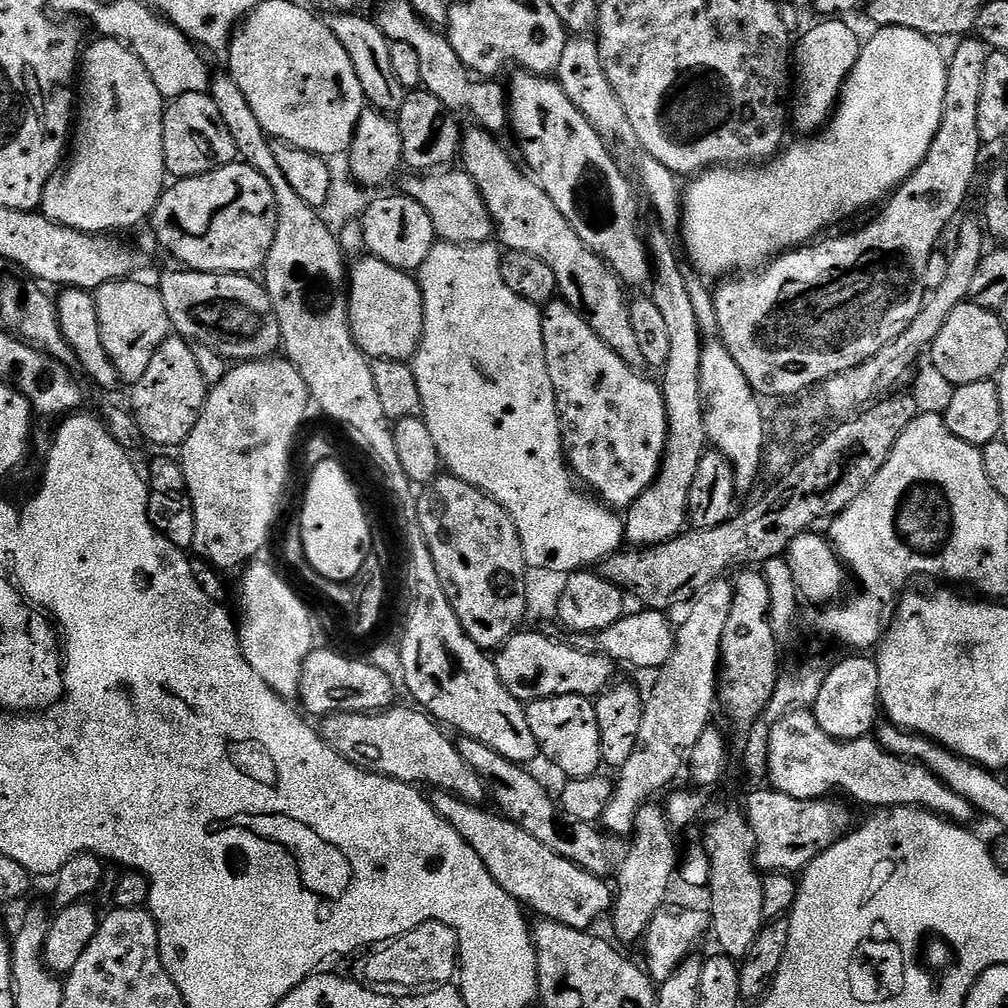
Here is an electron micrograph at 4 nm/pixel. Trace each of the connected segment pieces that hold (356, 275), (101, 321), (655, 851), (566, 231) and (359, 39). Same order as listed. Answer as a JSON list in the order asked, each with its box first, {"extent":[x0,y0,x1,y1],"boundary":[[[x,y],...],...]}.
[{"extent":[346,254,424,361],"boundary":[[[371,254],[353,264],[356,265],[353,268],[351,265],[346,284],[348,318],[357,346],[369,358],[411,361],[424,336],[424,296],[420,293],[419,283],[409,273]]]},{"extent":[95,278,170,386],"boundary":[[[136,278],[115,280],[95,289],[96,309],[98,310],[98,330],[102,336],[102,346],[110,362],[118,370],[125,385],[135,386],[146,374],[154,350],[170,335],[170,325],[166,306],[160,297],[159,287],[139,284]]]},{"extent":[610,802,678,945],"boundary":[[[649,802],[642,806],[642,810],[638,810],[630,837],[632,845],[616,872],[616,884],[614,880],[614,907],[610,917],[612,916],[612,928],[616,931],[615,939],[621,945],[639,945],[654,914],[665,907],[668,883],[674,880],[674,873],[678,868],[678,852],[676,856],[672,835],[665,809],[661,805],[659,808],[656,802]]]},{"extent":[458,126,644,369],"boundary":[[[479,126],[469,129],[461,135],[458,156],[461,161],[464,159],[463,171],[482,194],[486,210],[490,212],[495,239],[505,249],[542,258],[542,262],[554,270],[559,295],[584,319],[586,326],[590,326],[590,330],[594,330],[594,334],[598,334],[598,338],[602,338],[622,362],[631,368],[643,369],[644,355],[634,334],[630,300],[624,297],[625,285],[613,275],[604,260],[591,252],[578,234],[574,234],[574,228],[562,218],[558,206],[550,202],[546,190],[539,188],[531,175],[525,174],[521,165],[516,165],[508,157],[507,150],[496,141],[499,139]]]},{"extent":[330,14,406,114],"boundary":[[[336,14],[330,20],[333,34],[342,42],[346,54],[350,54],[350,62],[354,66],[354,74],[358,76],[358,82],[364,91],[365,101],[377,112],[385,114],[399,113],[406,90],[394,78],[394,70],[390,67],[390,41],[382,34],[375,19],[357,14]]]}]

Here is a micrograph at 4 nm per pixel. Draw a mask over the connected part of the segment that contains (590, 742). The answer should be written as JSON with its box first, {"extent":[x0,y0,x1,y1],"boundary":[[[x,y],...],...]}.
{"extent":[527,696,602,780],"boundary":[[[555,696],[554,698],[546,698],[545,700],[533,700],[527,705],[528,721],[530,722],[530,730],[534,730],[534,738],[538,742],[543,759],[553,760],[562,771],[565,777],[577,780],[578,778],[586,778],[587,776],[595,776],[601,771],[602,761],[600,759],[600,731],[598,730],[598,718],[596,717],[596,705],[587,696]]]}

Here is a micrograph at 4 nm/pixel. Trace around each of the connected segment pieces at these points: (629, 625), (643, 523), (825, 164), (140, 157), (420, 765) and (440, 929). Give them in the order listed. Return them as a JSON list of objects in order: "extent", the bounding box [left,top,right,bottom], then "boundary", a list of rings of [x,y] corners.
[{"extent":[571,610,676,670],"boundary":[[[639,610],[625,614],[614,626],[606,626],[601,632],[582,632],[571,637],[573,648],[583,652],[593,652],[596,656],[607,656],[617,665],[629,664],[632,668],[652,668],[659,670],[670,658],[672,647],[676,644],[674,624],[667,620],[660,610]]]},{"extent":[623,230,710,548],"boundary":[[[661,230],[647,233],[646,243],[650,264],[654,269],[650,276],[650,299],[658,306],[658,314],[662,314],[662,322],[666,322],[666,334],[670,338],[670,354],[662,366],[668,437],[654,482],[629,506],[623,517],[625,541],[637,548],[653,548],[685,531],[689,523],[690,486],[694,486],[698,462],[702,462],[704,453],[710,448],[698,390],[702,337],[693,303],[690,302],[690,293],[682,282],[679,270],[681,261],[676,258],[676,252],[672,249],[673,241]]]},{"extent":[682,28,948,278],"boundary":[[[900,28],[897,30],[876,30],[873,33],[873,36],[869,40],[867,38],[866,43],[861,47],[860,57],[857,58],[856,65],[853,66],[853,70],[840,92],[838,107],[823,131],[811,138],[801,139],[804,140],[801,144],[790,145],[791,143],[789,143],[783,151],[773,156],[763,166],[757,168],[752,166],[710,168],[687,181],[688,189],[685,187],[682,192],[682,239],[684,238],[684,244],[688,247],[689,257],[687,256],[687,259],[701,270],[705,277],[720,278],[725,274],[739,273],[741,270],[756,270],[765,262],[771,261],[783,253],[791,252],[815,241],[817,237],[824,234],[819,234],[819,232],[826,231],[831,224],[836,224],[839,220],[844,220],[847,216],[852,216],[855,212],[870,207],[871,204],[879,205],[885,197],[895,192],[900,183],[924,161],[926,150],[930,150],[930,142],[934,142],[934,134],[938,134],[938,126],[942,122],[942,102],[946,98],[946,78],[948,77],[946,56],[940,53],[940,48],[936,45],[939,43],[935,39],[926,37],[921,32]]]},{"extent":[40,38,166,234],"boundary":[[[96,38],[89,48],[87,45],[78,65],[78,115],[70,151],[66,163],[46,182],[40,203],[42,214],[55,224],[93,234],[120,234],[123,228],[132,228],[143,220],[145,223],[166,187],[162,146],[165,111],[166,98],[128,45],[107,38]]]},{"extent":[318,706,484,805],"boundary":[[[393,706],[382,712],[336,712],[323,717],[321,724],[324,725],[319,725],[318,731],[340,757],[364,772],[389,776],[391,780],[413,786],[429,784],[429,789],[449,792],[460,800],[483,805],[484,783],[466,766],[455,743],[440,740],[445,729],[427,712],[412,708]]]},{"extent":[366,916,463,1001],"boundary":[[[424,916],[411,928],[403,928],[384,942],[384,950],[368,960],[366,972],[372,980],[390,982],[390,986],[404,988],[444,988],[455,992],[462,1001],[463,993],[462,946],[451,925],[434,916]]]}]

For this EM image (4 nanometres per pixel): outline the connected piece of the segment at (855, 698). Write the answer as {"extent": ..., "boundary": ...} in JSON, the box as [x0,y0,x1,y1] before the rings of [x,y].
{"extent":[812,654,880,741],"boundary":[[[866,654],[848,656],[827,669],[812,707],[818,726],[840,741],[865,739],[875,729],[876,714],[880,712],[880,675],[875,659]]]}

